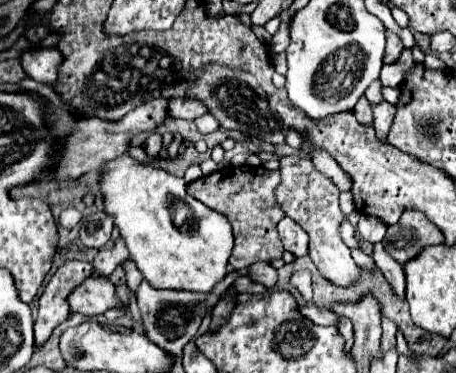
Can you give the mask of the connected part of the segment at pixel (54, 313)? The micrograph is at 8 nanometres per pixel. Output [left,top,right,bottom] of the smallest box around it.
[35,261,93,349]

